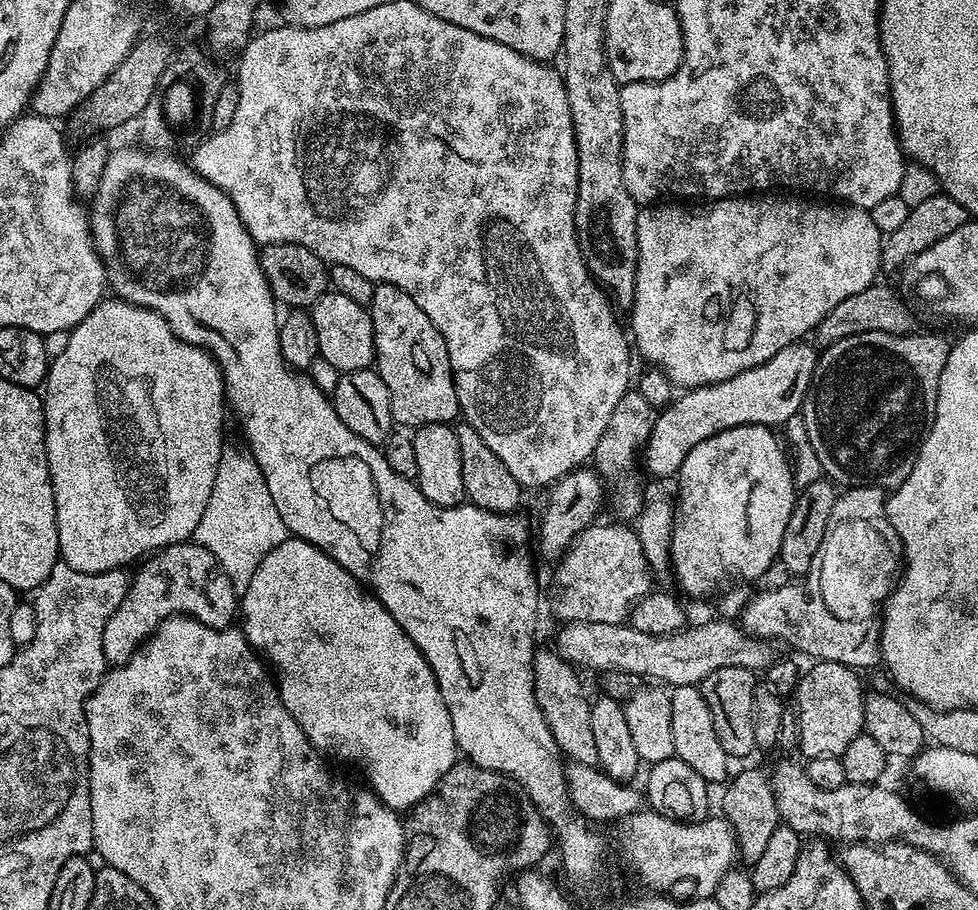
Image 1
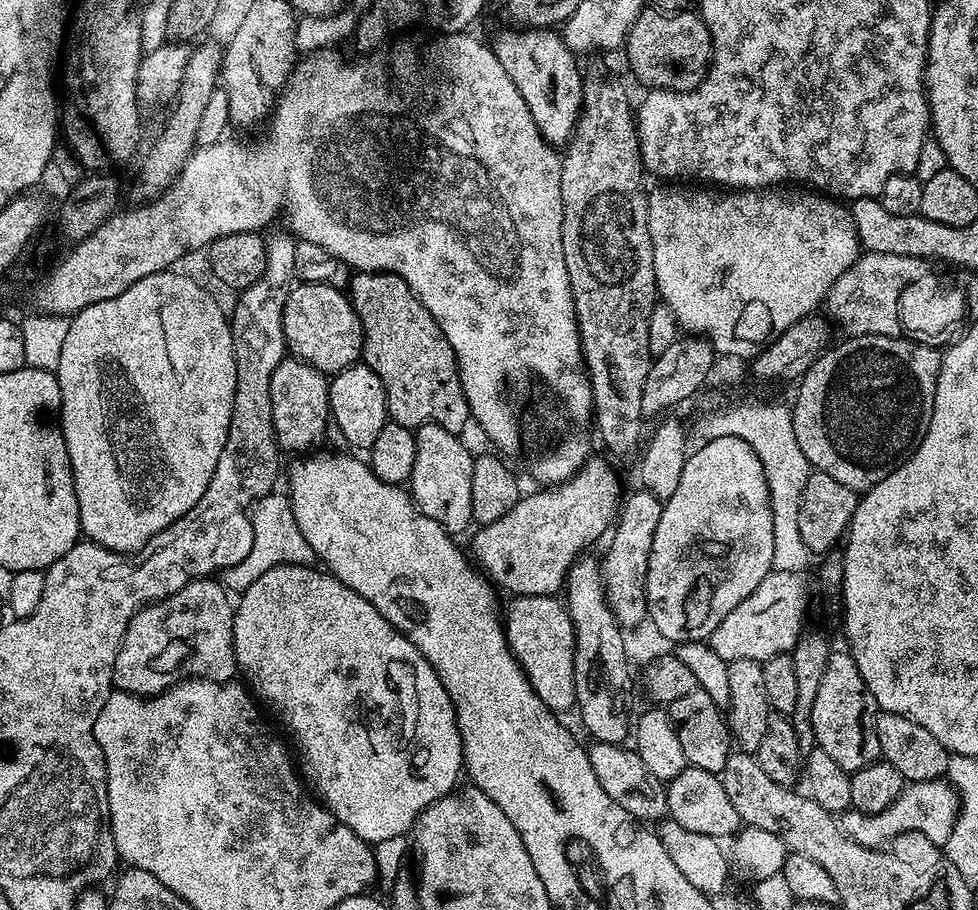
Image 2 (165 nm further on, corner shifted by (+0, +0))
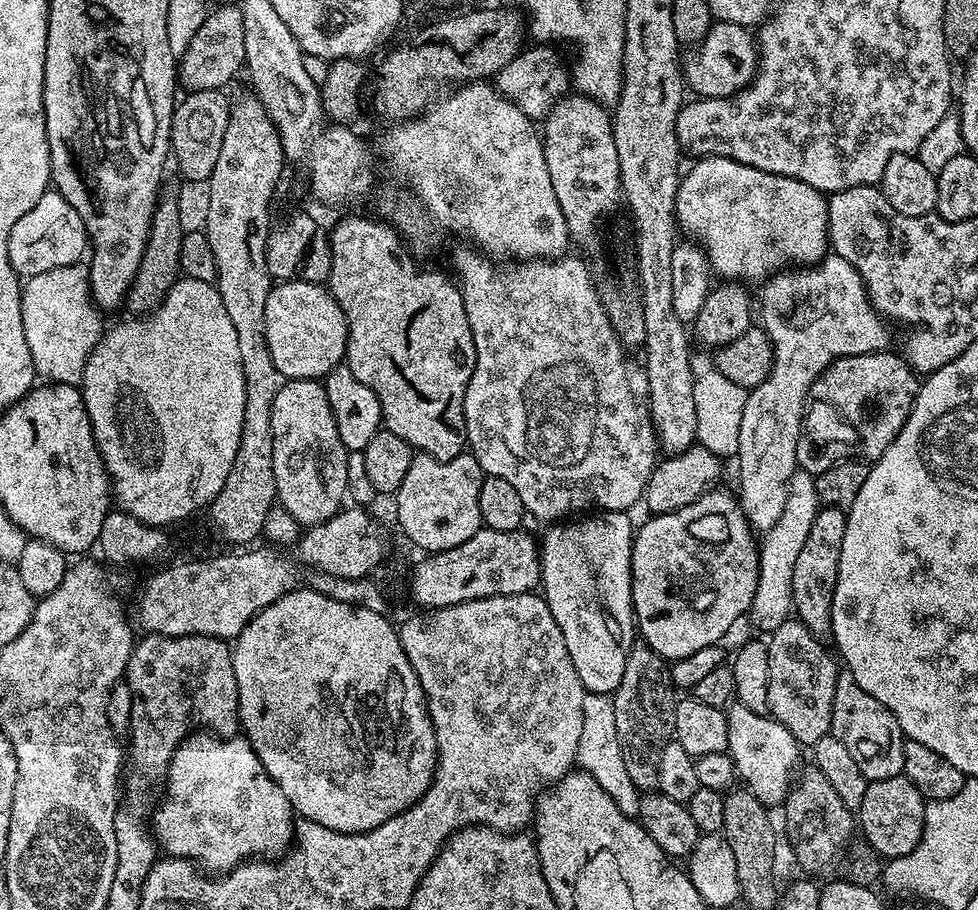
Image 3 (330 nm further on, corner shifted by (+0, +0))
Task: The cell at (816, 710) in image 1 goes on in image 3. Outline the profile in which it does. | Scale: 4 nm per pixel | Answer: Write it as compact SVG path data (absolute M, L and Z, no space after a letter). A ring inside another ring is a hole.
M841 671L834 686L834 704L832 706L831 735L846 746L846 751L854 757L858 770L862 770L865 778L881 780L901 775L904 770L905 734L898 726L898 718L878 702L878 698L866 694L858 682L854 682L854 674Z

